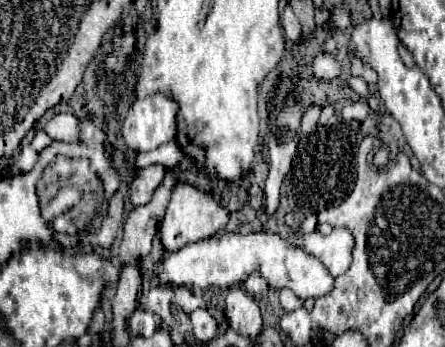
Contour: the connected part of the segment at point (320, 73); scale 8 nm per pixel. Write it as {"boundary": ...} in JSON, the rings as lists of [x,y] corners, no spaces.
{"boundary":[[[322,53],[322,55],[316,55],[316,59],[312,61],[312,73],[318,79],[332,79],[332,77],[340,75],[340,67],[338,67],[334,55]]]}

